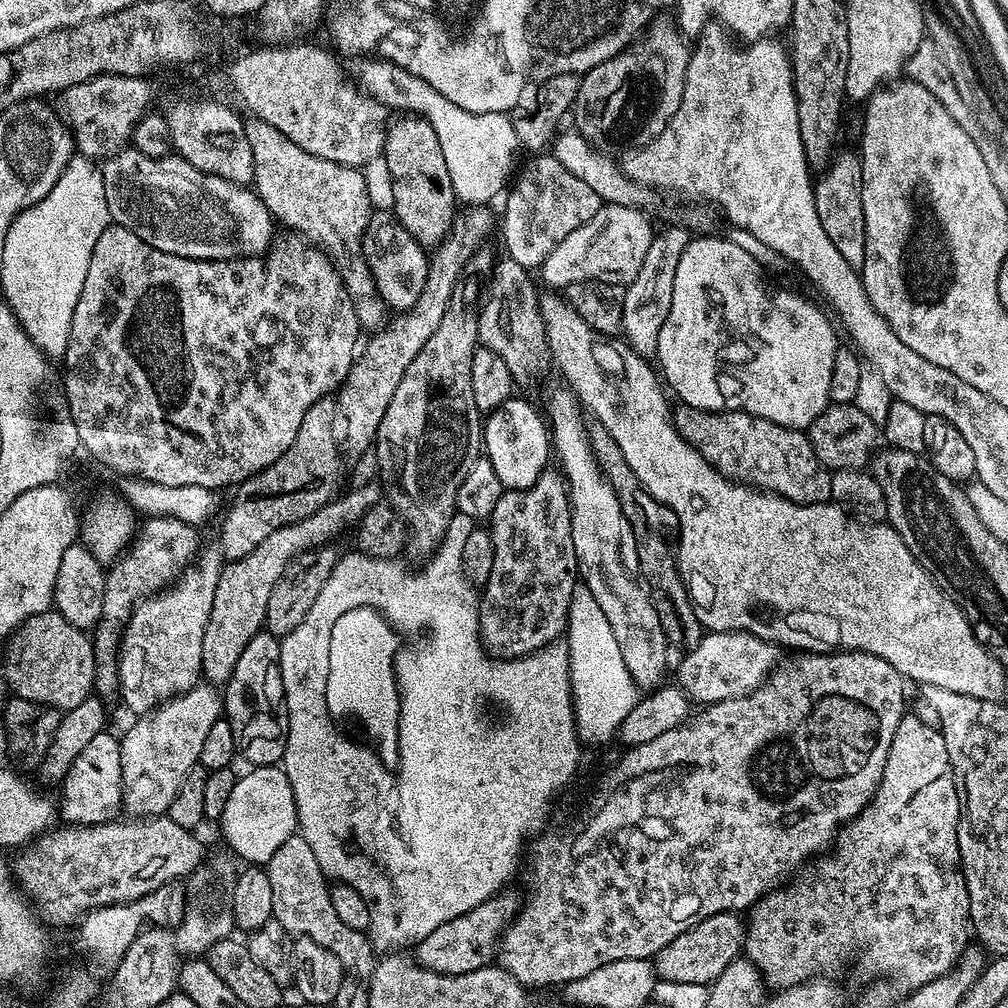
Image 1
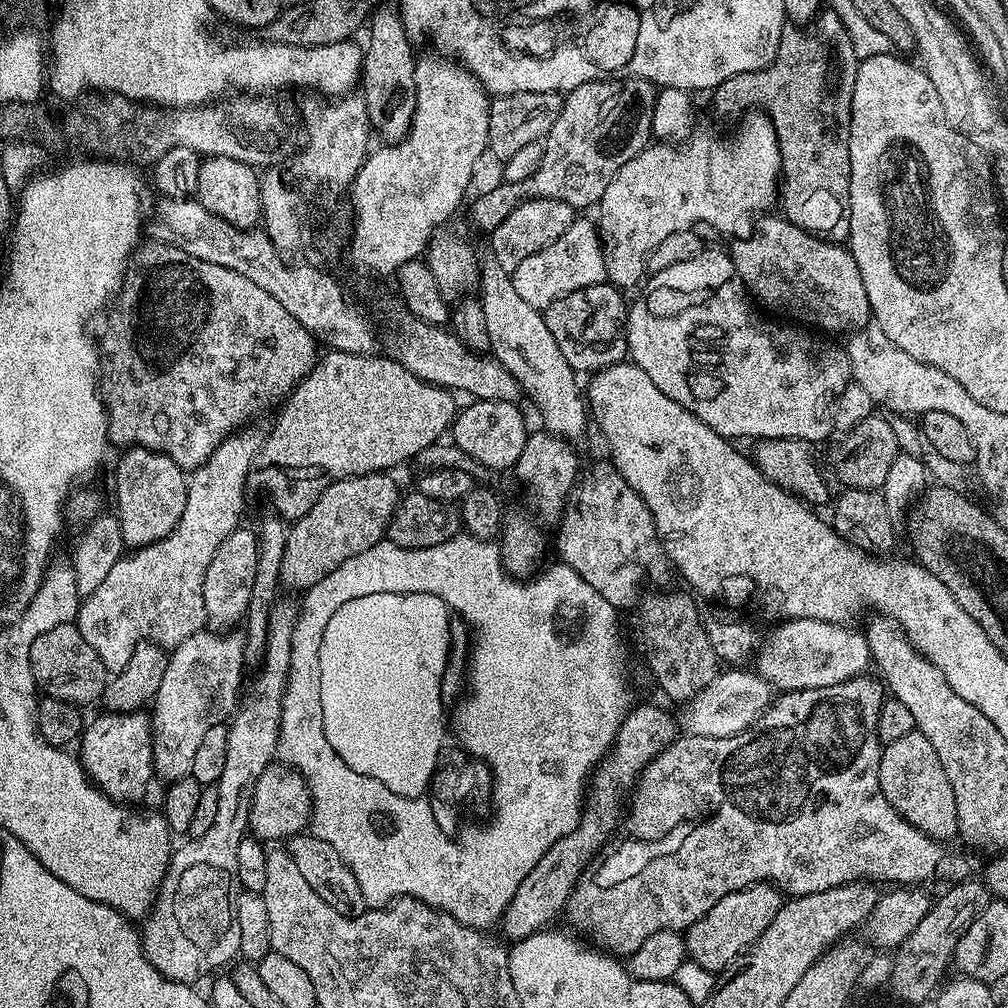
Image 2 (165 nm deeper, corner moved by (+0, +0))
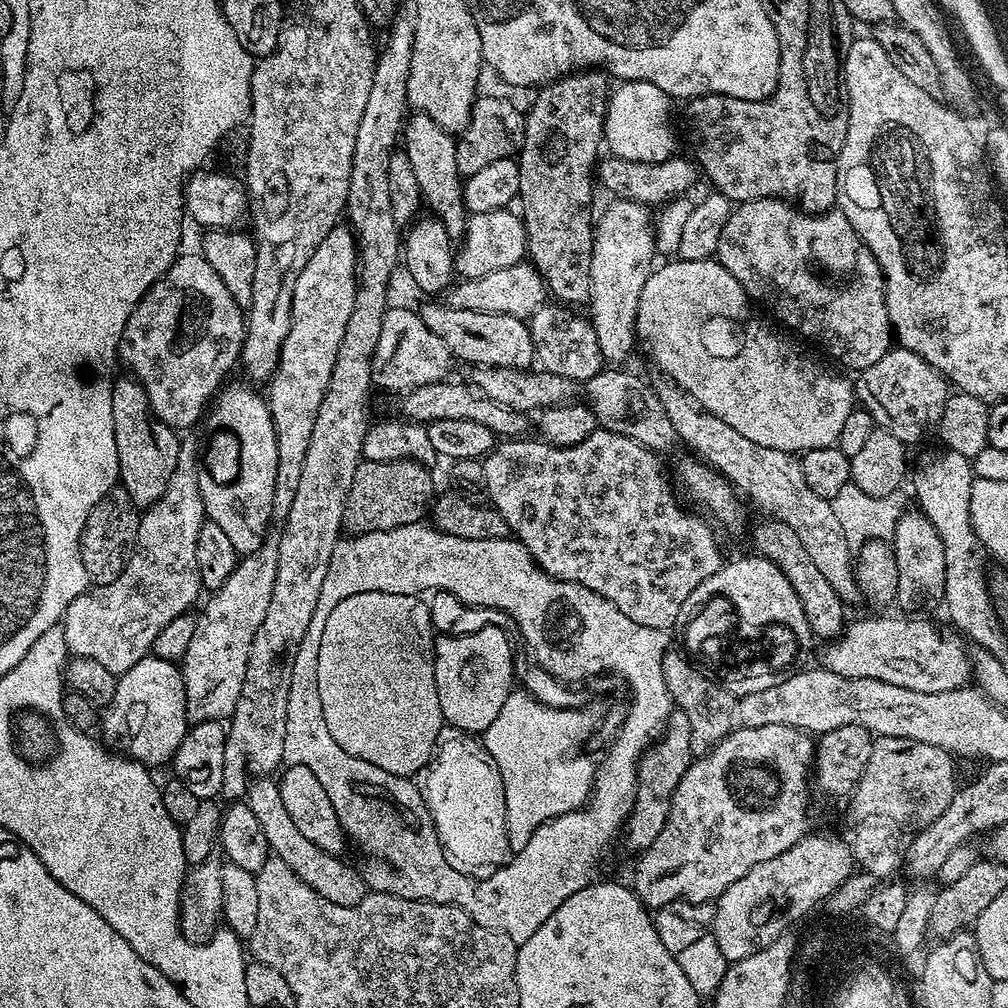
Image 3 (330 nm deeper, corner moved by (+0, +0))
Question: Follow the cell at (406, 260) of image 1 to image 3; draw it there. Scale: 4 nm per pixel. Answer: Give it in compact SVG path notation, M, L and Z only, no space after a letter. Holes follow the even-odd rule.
M442 302L419 305L422 322L442 342L446 342L457 361L465 360L480 368L523 368L533 367L536 351L527 323L519 316L497 314L497 312L475 312L474 310L454 310Z

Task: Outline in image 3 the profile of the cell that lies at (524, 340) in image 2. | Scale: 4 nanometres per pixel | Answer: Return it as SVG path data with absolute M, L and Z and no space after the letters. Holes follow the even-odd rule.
M412 114L407 117L402 129L402 151L410 158L410 166L414 166L414 178L418 178L420 194L425 205L432 207L431 215L444 224L449 236L460 238L464 234L470 215L464 204L464 185L458 170L458 158L456 157L456 140L453 133L444 131L438 127L429 116Z

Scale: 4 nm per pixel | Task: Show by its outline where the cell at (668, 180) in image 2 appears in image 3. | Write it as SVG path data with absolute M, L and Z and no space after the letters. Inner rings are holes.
M633 200L611 201L613 204L604 212L604 217L599 217L594 228L593 262L590 263L590 275L592 292L587 300L587 307L592 307L590 319L598 334L598 344L602 350L605 361L612 366L623 365L623 360L632 352L632 347L637 347L636 315L638 314L638 302L642 298L642 286L646 286L649 276L654 268L652 259L658 256L656 247L656 233L654 231L654 216L651 216L649 205L639 204Z

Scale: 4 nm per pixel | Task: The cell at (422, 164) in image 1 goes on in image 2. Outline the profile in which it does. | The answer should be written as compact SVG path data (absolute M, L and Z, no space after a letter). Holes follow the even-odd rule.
M377 7L366 24L368 45L363 45L362 99L366 106L371 131L381 136L381 141L395 142L408 132L416 105L414 94L414 70L417 57L412 56L413 41L404 28L399 11L395 7Z

